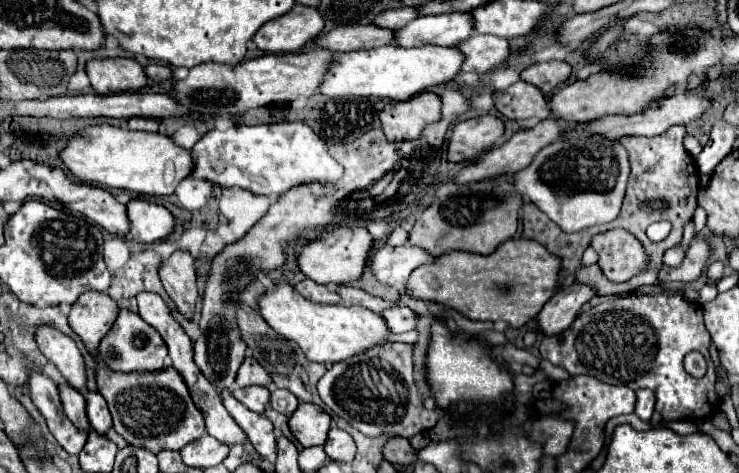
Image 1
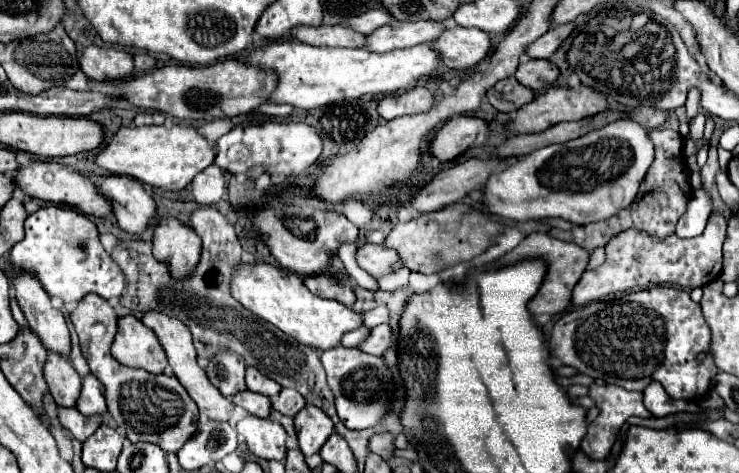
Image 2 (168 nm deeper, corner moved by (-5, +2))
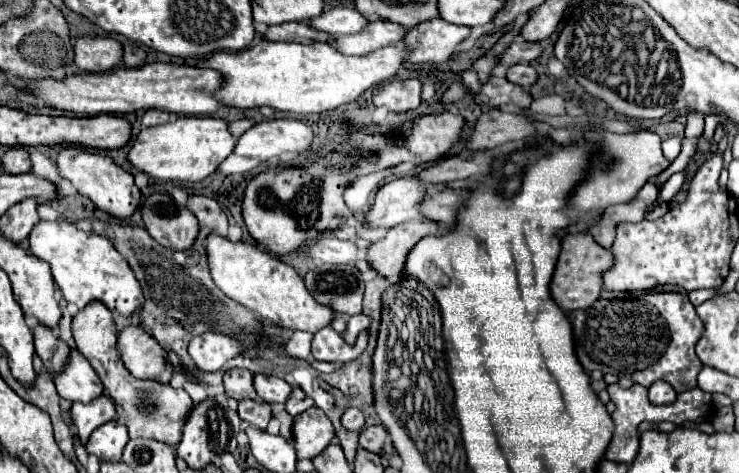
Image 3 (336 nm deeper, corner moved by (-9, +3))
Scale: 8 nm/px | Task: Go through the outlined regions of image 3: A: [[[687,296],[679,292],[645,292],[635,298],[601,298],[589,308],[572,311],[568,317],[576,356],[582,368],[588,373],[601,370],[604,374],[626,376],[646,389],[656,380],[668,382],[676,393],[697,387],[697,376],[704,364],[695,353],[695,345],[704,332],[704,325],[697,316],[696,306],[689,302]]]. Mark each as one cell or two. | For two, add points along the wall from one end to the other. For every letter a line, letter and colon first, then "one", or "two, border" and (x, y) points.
A: one

